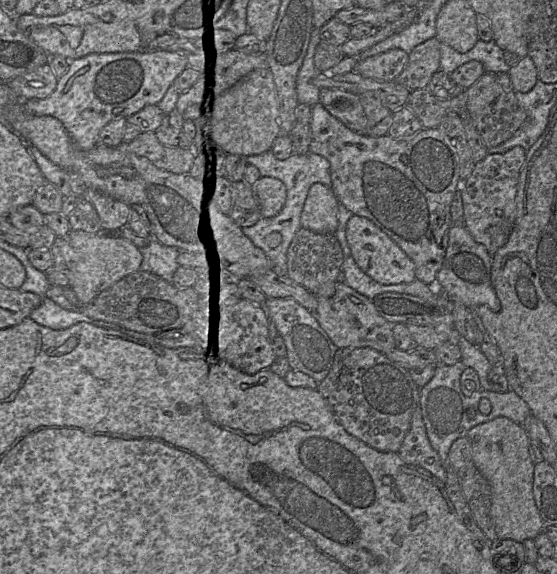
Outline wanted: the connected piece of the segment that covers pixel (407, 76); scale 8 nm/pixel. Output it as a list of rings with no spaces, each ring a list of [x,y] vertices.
[[[433,37],[414,47],[403,71],[394,80],[410,91],[425,89],[431,77],[440,70],[441,42]]]

